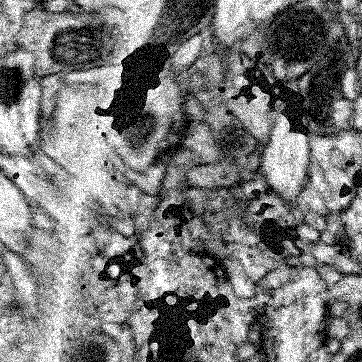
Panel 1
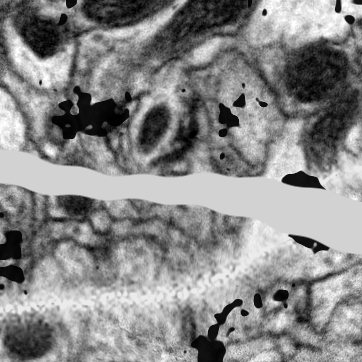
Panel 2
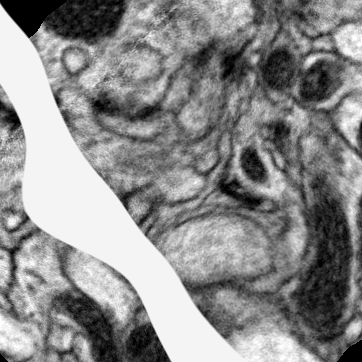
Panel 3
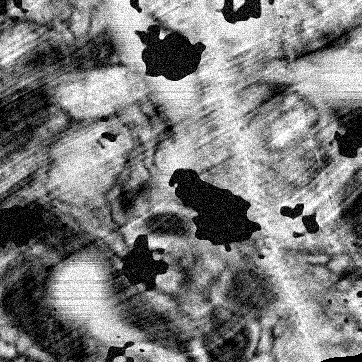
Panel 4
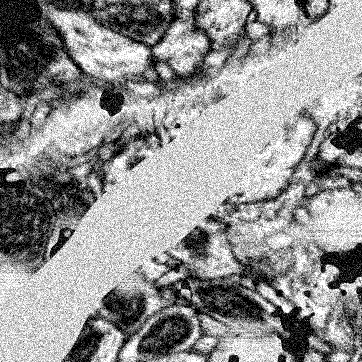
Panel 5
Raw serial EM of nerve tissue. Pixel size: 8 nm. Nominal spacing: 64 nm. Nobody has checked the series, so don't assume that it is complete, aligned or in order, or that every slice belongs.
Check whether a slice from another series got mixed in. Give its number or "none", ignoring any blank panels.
none

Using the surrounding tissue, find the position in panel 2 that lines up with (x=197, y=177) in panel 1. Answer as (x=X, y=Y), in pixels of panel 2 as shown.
(x=179, y=218)

